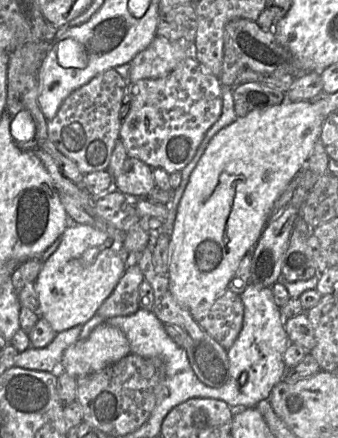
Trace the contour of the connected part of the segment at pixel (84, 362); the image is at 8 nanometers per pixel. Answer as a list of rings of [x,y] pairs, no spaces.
[[[110,324],[96,326],[86,341],[78,340],[63,353],[61,371],[79,379],[103,370],[131,354],[125,334]]]

